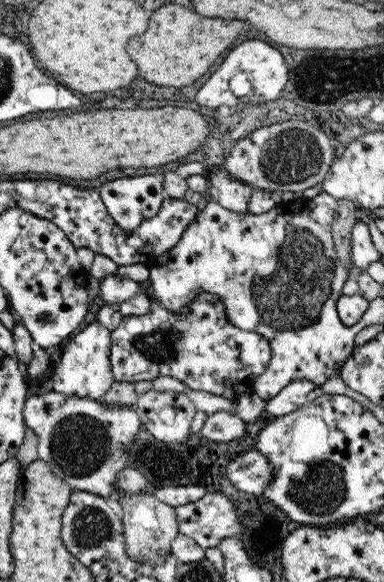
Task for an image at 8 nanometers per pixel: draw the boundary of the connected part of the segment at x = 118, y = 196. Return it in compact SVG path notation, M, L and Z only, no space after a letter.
M158 174L117 178L96 188L116 226L124 232L132 232L152 216L156 216L166 195L163 192L163 180Z

